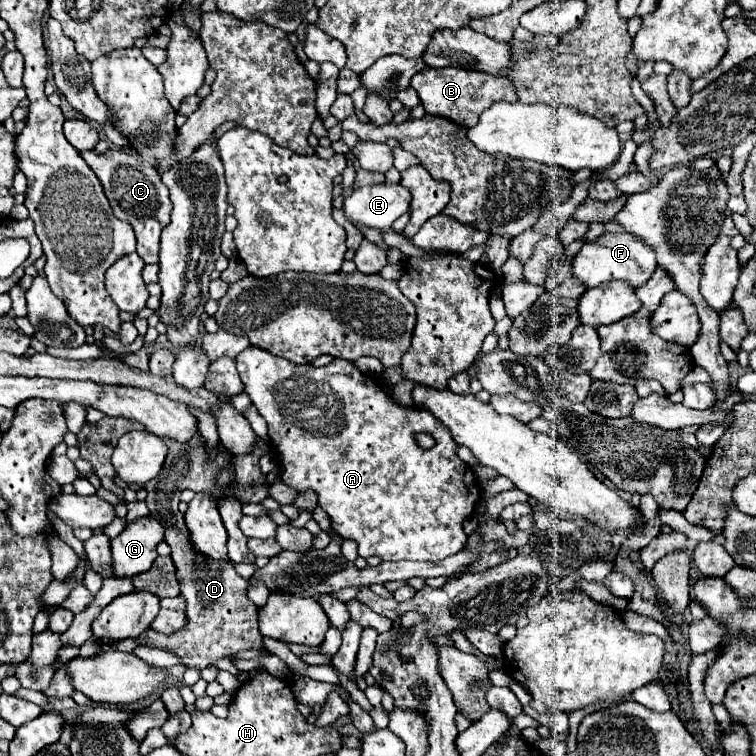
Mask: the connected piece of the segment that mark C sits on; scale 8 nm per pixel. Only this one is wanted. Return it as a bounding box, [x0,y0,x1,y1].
[81,147,171,263]

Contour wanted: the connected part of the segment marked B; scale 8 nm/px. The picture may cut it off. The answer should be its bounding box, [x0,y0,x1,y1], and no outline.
[411,67,517,127]

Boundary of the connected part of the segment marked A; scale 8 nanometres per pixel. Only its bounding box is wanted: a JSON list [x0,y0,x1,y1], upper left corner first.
[237,347,481,563]

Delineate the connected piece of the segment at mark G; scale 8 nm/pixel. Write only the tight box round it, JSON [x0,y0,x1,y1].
[111,515,165,577]

